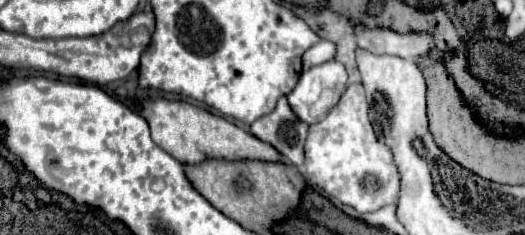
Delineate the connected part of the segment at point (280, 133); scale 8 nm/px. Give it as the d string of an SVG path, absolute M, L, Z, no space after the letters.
M285 96L277 102L277 108L271 114L265 114L251 124L251 134L271 144L293 166L303 164L303 146L307 130L309 124L297 118Z

